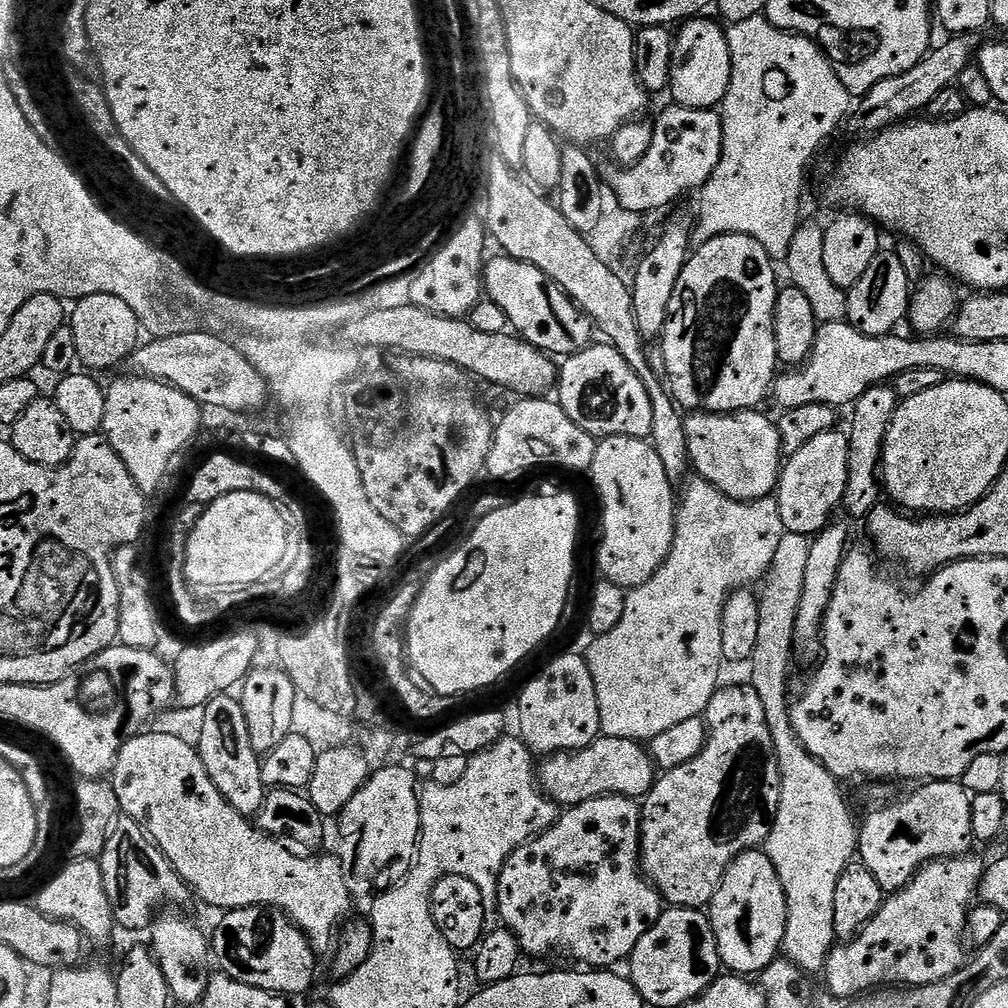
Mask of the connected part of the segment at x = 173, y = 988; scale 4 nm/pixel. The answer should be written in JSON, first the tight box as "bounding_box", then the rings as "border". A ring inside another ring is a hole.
{"bounding_box":[150,915,210,1005],"border":[[[157,915],[151,925],[152,944],[150,951],[160,963],[162,974],[166,974],[171,999],[180,1004],[199,1005],[206,994],[210,975],[210,940],[196,924],[191,924],[184,916]]]}

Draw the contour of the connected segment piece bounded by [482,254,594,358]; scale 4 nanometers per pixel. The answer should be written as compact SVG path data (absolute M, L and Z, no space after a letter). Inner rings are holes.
M497 254L484 265L483 291L506 314L511 331L553 358L567 358L593 343L594 324L587 313L530 262Z

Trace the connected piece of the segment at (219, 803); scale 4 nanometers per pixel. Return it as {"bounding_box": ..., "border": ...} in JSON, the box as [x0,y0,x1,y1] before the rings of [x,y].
{"bounding_box":[110,731,352,954],"border":[[[152,731],[127,737],[112,767],[110,783],[118,796],[121,813],[140,823],[152,843],[172,863],[174,871],[210,907],[219,910],[277,908],[304,931],[304,937],[317,954],[331,953],[338,940],[336,931],[352,908],[352,892],[348,889],[343,866],[332,856],[297,854],[287,843],[260,831],[249,817],[238,814],[238,810],[218,794],[218,786],[210,782],[210,774],[206,774],[206,766],[202,766],[200,753],[193,745],[191,748],[172,732]]]}

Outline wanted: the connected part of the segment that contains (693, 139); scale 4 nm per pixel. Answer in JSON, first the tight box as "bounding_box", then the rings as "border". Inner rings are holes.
{"bounding_box":[610,103,722,214],"border":[[[673,103],[660,117],[654,120],[654,142],[650,142],[650,150],[642,154],[637,164],[621,167],[620,172],[613,174],[610,185],[617,192],[618,202],[626,210],[647,214],[656,212],[659,208],[668,208],[679,196],[687,192],[695,193],[714,174],[716,164],[720,161],[722,150],[722,122],[719,111],[711,108],[683,108],[681,104]]]}

